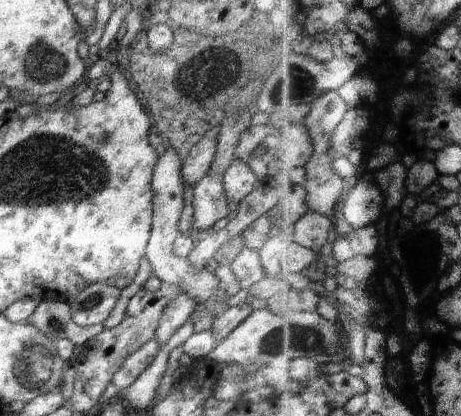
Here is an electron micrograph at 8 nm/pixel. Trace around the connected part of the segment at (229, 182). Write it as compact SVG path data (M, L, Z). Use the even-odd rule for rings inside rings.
M234 158L223 176L226 198L235 202L241 202L241 198L248 196L256 188L258 180L251 168L239 158Z

